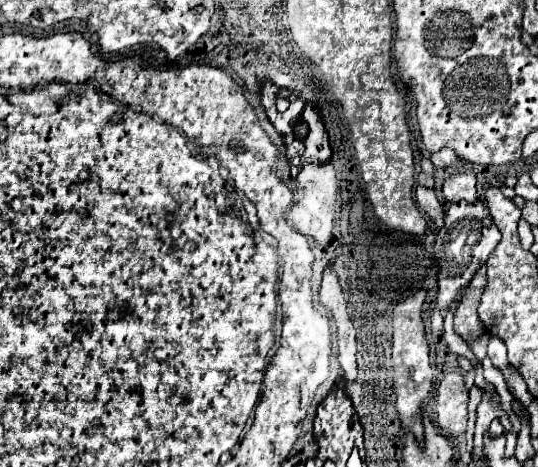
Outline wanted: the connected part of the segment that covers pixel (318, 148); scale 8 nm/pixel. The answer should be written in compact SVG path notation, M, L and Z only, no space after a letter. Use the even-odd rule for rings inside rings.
M305 104L303 108L303 120L309 126L309 132L305 138L295 138L291 144L287 144L287 160L289 160L289 170L291 178L297 178L297 174L303 170L303 164L327 164L333 156L331 146L329 146L329 136L325 132L325 126L319 120L319 114L313 110L311 104ZM299 158L301 162L295 164Z

